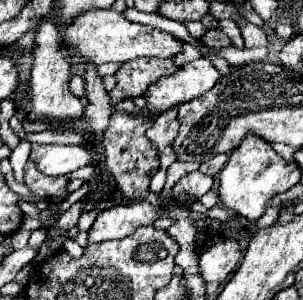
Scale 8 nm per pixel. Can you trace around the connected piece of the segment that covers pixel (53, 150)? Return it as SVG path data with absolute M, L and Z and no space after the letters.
M31 143L29 161L35 161L43 175L67 175L91 163L91 155L81 145L39 145Z

